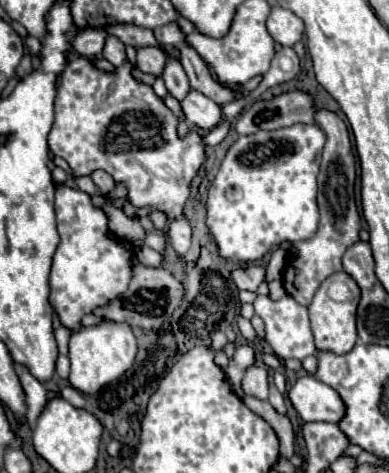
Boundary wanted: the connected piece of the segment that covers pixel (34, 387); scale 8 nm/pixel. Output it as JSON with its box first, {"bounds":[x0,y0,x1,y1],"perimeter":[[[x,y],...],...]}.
{"bounds":[16,365,48,429],"perimeter":[[[16,365],[16,373],[20,377],[20,383],[22,383],[22,389],[24,389],[24,395],[26,395],[26,419],[28,419],[30,429],[34,429],[40,411],[48,403],[48,391],[44,389],[44,385],[38,379],[34,379],[26,371],[26,367]]]}

